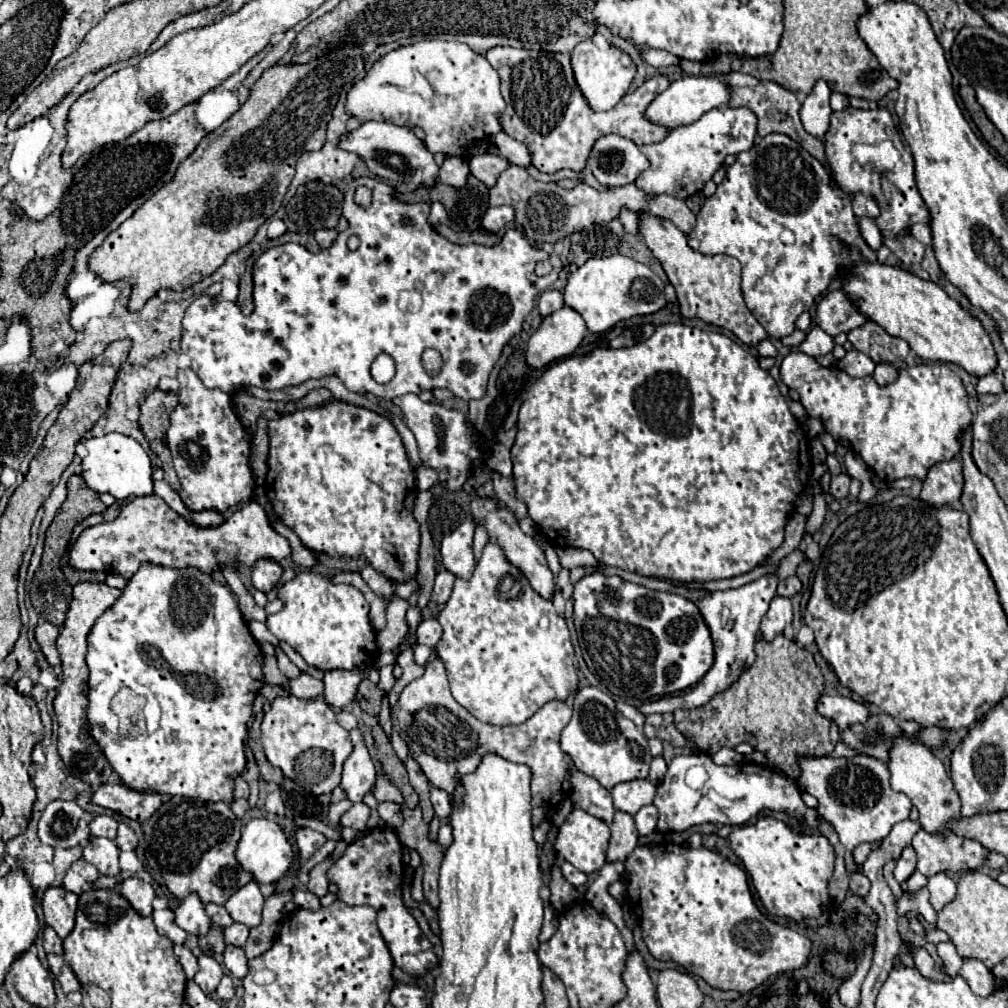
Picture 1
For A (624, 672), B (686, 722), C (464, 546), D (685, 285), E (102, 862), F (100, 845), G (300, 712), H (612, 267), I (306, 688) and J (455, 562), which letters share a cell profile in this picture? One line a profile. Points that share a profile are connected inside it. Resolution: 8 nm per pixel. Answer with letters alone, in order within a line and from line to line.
A
B
C J
D
E F
G
H
I

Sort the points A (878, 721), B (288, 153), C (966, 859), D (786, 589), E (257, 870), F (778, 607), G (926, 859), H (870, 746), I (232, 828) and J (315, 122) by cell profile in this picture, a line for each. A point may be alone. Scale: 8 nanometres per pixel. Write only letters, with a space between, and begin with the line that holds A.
A H
B J
C G
D
E
F
I

